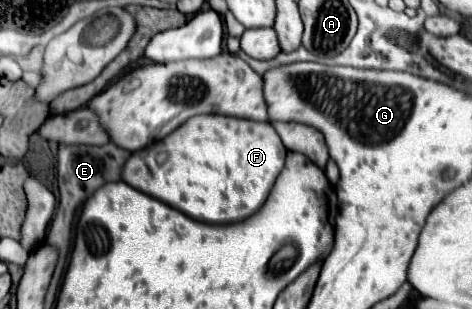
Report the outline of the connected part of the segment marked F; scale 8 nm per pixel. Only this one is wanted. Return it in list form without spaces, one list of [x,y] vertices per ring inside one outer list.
[[[197,115],[159,143],[131,153],[123,181],[197,221],[235,223],[265,203],[285,155],[287,149],[271,123]]]

